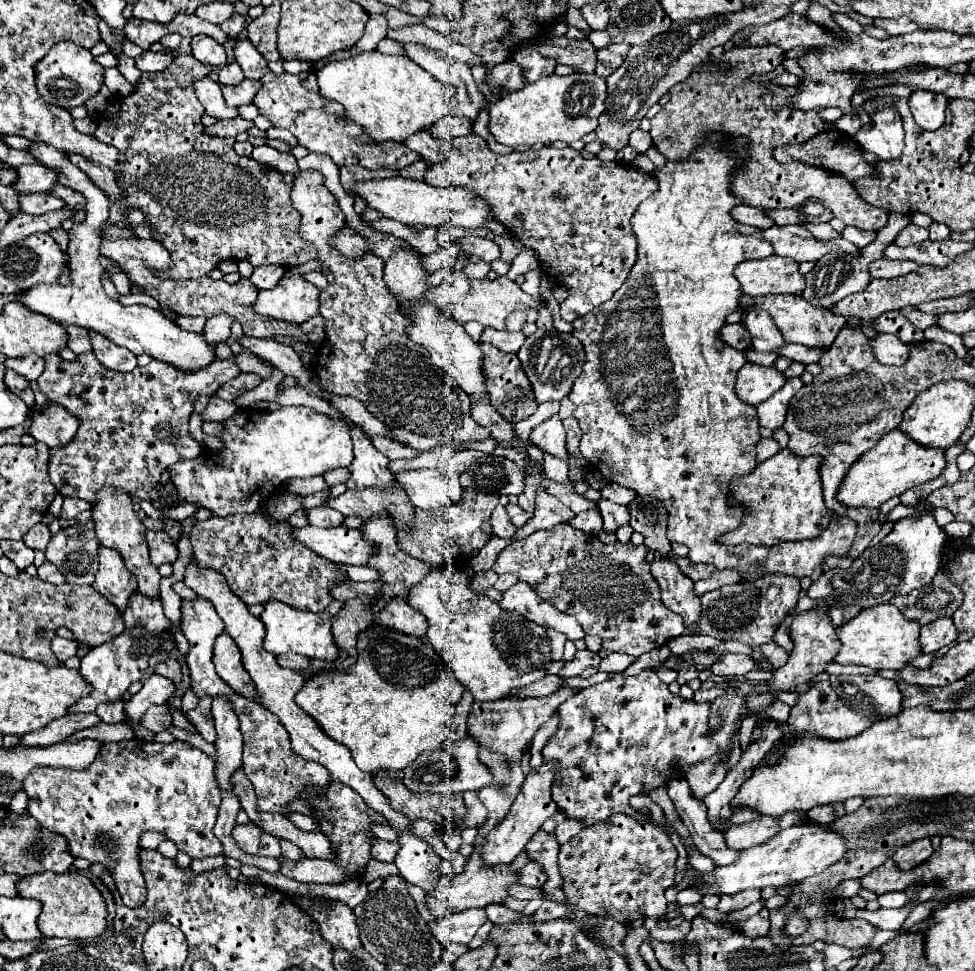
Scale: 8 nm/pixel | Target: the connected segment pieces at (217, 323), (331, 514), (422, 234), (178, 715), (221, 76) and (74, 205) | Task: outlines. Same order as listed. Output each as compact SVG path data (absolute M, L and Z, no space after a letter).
M218 314L218 316L212 316L210 320L206 320L206 326L204 326L206 342L208 344L226 342L230 336L230 324L232 324L232 318L228 318L226 314Z
M330 506L312 508L312 510L306 510L306 514L310 524L318 528L336 528L344 524L344 514L340 514L338 510L332 510Z
M388 218L370 222L370 226L380 230L380 232L394 234L396 238L406 240L412 248L422 250L422 254L432 254L432 252L440 250L440 244L436 240L436 228L432 228L432 226L418 230L418 228L412 228L412 226L404 226L404 224L396 222L396 220L388 220Z
M166 703L169 712L172 716L172 724L180 729L187 730L189 732L196 732L196 728L186 719L181 710L173 707L170 703Z
M232 62L232 64L226 64L220 72L218 72L218 82L224 84L224 86L234 86L238 82L244 80L244 72L242 68L238 66L238 62Z
M54 186L50 192L56 194L58 198L62 198L66 202L66 206L70 206L72 210L82 210L84 204L86 204L86 198L80 192L66 188L66 186Z

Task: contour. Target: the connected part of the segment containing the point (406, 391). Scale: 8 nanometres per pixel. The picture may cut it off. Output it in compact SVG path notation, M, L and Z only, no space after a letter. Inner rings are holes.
M318 172L296 174L292 188L292 204L302 214L300 234L304 234L304 238L318 248L318 260L322 262L324 276L328 278L328 288L320 290L318 296L320 314L326 318L326 342L316 350L316 374L324 390L330 390L338 396L358 398L372 414L376 414L382 422L386 422L392 428L394 438L398 442L410 444L410 448L414 450L430 450L438 442L450 440L468 442L490 438L488 430L474 422L470 414L470 396L454 382L450 374L444 374L444 370L440 370L440 366L436 366L430 360L428 350L424 350L408 338L404 330L408 318L400 312L398 302L392 298L382 280L384 260L372 252L364 254L360 260L352 260L330 246L330 240L344 228L346 218L338 206L336 196L330 190L326 190L324 180Z

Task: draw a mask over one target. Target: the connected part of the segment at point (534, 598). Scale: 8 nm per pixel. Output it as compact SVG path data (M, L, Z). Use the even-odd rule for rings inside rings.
M516 582L514 586L510 586L504 592L504 596L500 600L500 606L504 606L504 610L514 610L528 620L538 622L540 626L548 626L548 628L554 628L558 632L564 632L568 636L568 640L584 638L584 630L576 622L576 618L572 618L572 614L564 614L564 612L556 610L554 606L546 604L524 582Z

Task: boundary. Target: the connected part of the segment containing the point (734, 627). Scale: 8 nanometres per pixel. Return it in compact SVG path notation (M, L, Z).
M766 574L756 582L738 582L732 586L724 586L704 594L702 614L696 622L696 632L704 636L718 638L722 642L738 640L752 648L752 658L760 670L772 670L772 664L762 654L762 644L774 642L774 634L778 624L786 618L786 614L796 606L800 594L800 580L784 574Z

